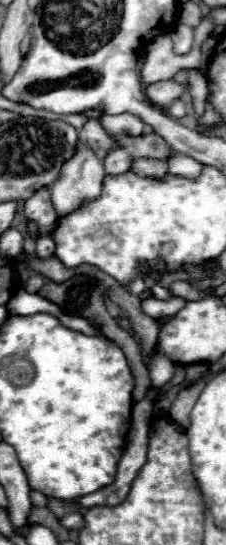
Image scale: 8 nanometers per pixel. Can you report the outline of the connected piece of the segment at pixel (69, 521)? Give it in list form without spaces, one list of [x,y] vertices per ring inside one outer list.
[[[67,513],[59,519],[61,525],[65,525],[67,529],[81,529],[83,527],[83,515],[81,513]]]

